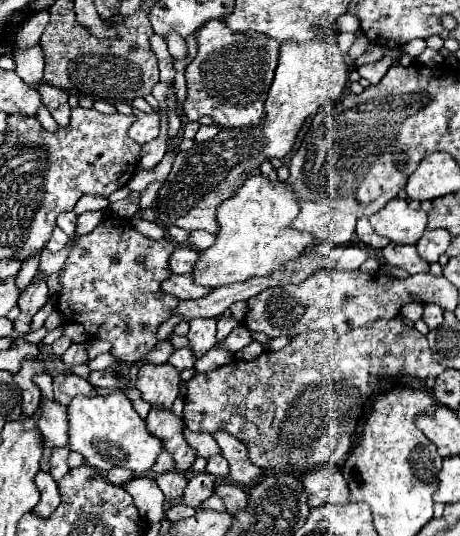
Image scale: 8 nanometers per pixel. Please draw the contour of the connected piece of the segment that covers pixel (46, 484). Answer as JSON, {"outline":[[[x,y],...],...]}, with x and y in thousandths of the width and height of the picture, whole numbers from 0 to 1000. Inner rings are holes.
{"outline":[[[87,879],[78,886],[78,905],[87,912],[87,938],[70,950],[78,961],[87,965],[109,965],[117,957],[117,950],[130,942],[130,920],[126,920],[126,905],[113,894],[109,882]]]}

